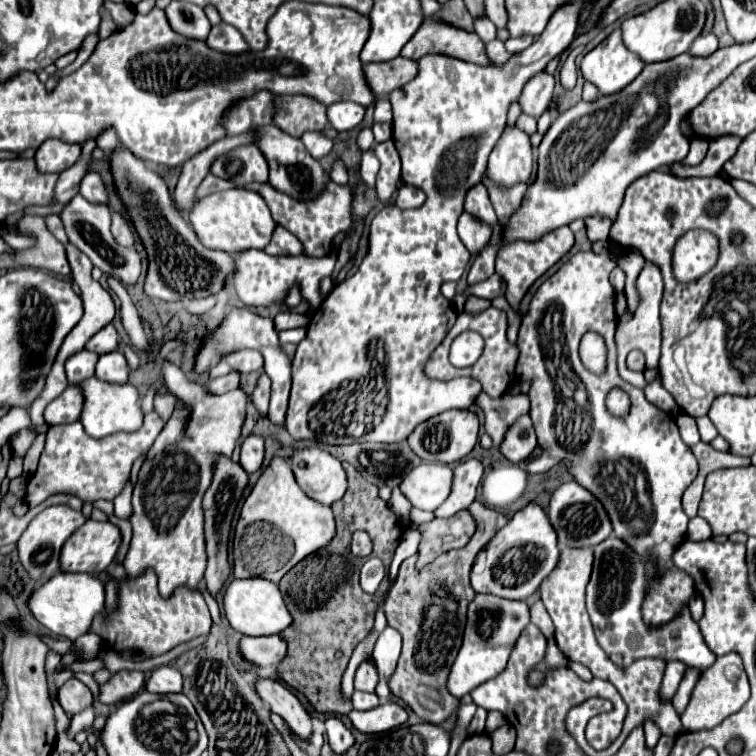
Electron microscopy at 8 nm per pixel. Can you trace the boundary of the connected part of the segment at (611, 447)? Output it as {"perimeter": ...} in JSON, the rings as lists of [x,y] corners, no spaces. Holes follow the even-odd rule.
{"perimeter":[[[578,252],[536,290],[528,306],[528,312],[522,316],[522,326],[518,332],[520,356],[516,362],[516,376],[522,382],[530,382],[530,390],[528,390],[530,418],[534,422],[540,448],[548,450],[556,460],[564,462],[568,472],[578,480],[578,484],[592,490],[592,494],[604,504],[604,508],[608,508],[614,534],[620,540],[626,540],[630,548],[636,548],[642,554],[650,554],[658,560],[658,566],[662,572],[660,572],[658,582],[650,586],[642,612],[648,624],[660,624],[660,622],[672,620],[672,616],[676,616],[680,608],[688,602],[688,598],[694,594],[692,578],[686,572],[680,572],[678,568],[674,568],[670,556],[676,550],[676,546],[682,542],[682,536],[686,534],[688,516],[682,510],[682,494],[688,488],[688,484],[696,478],[698,462],[692,450],[682,442],[672,414],[650,404],[644,392],[624,382],[616,370],[616,342],[614,342],[614,332],[618,324],[618,316],[614,308],[616,292],[608,282],[608,276],[614,266],[616,266],[616,256],[612,252],[602,252],[602,254]],[[590,330],[604,336],[606,346],[608,346],[610,366],[608,366],[608,372],[604,372],[602,376],[588,372],[578,358],[578,342]],[[614,386],[620,386],[622,390],[626,390],[632,400],[630,414],[624,418],[610,416],[604,406],[604,398],[608,390]],[[560,390],[564,394],[564,402],[566,398],[570,398],[572,402],[568,400],[568,404],[560,404]]]}

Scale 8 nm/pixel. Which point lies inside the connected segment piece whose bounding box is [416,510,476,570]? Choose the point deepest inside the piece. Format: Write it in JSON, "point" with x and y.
{"point":[442,534]}

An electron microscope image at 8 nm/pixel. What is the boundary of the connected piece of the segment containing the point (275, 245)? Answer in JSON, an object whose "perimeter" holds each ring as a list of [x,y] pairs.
{"perimeter":[[[278,226],[272,236],[272,242],[264,252],[272,256],[300,256],[304,254],[304,248],[302,248],[302,242],[292,232]]]}

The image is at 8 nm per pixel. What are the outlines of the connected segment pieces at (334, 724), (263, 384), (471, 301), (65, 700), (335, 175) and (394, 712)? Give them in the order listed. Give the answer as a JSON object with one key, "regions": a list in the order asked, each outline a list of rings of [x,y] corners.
{"regions":[[[[332,714],[332,716],[326,718],[326,734],[328,734],[330,748],[336,754],[344,754],[354,744],[352,732],[344,726],[344,722],[336,714]]],[[[266,374],[260,376],[256,390],[252,392],[252,402],[256,406],[256,410],[260,412],[260,416],[266,416],[268,412],[268,400],[270,400],[270,380]]],[[[471,296],[465,303],[464,310],[470,314],[479,314],[482,310],[491,306],[491,301],[487,299]]],[[[70,678],[58,692],[58,702],[64,708],[64,712],[68,716],[76,716],[78,712],[86,710],[92,706],[94,696],[90,692],[90,688],[82,682],[78,682],[76,678]]],[[[336,162],[336,164],[334,164],[334,168],[332,168],[332,172],[330,172],[330,178],[332,178],[332,182],[336,182],[336,184],[340,184],[340,186],[344,186],[344,184],[348,182],[348,172],[346,172],[346,168],[344,168],[342,162]]],[[[386,702],[372,710],[366,710],[366,712],[352,710],[348,714],[348,718],[352,720],[356,730],[366,732],[366,734],[376,734],[376,732],[386,732],[394,726],[404,724],[408,720],[408,712],[406,712],[406,708],[402,708],[396,702]]]]}

